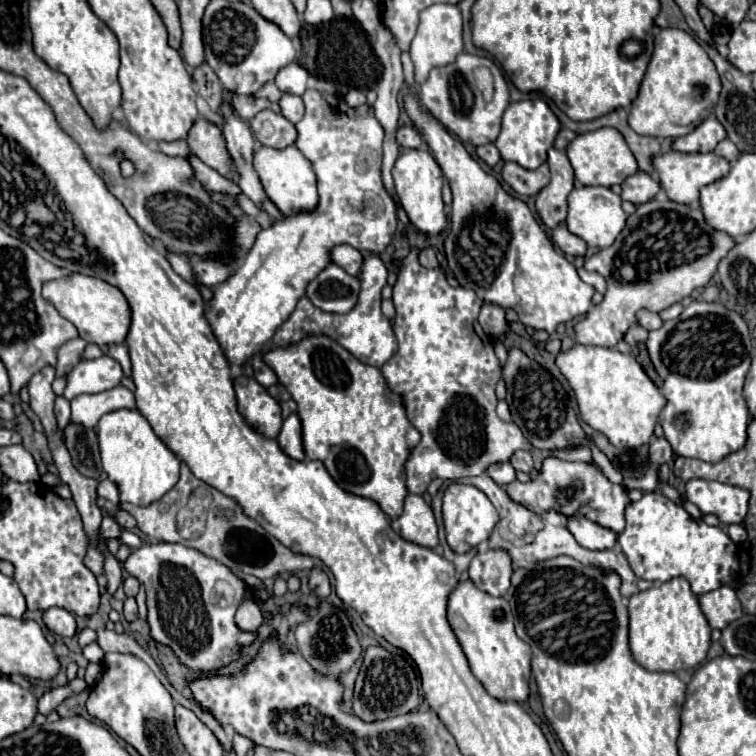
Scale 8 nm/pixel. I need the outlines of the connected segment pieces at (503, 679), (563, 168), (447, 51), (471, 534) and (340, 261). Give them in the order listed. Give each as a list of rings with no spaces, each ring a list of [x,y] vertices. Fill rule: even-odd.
[[[470,580],[460,582],[448,600],[448,622],[462,644],[474,676],[484,684],[488,694],[496,700],[514,700],[518,704],[530,698],[530,660],[532,652],[514,632],[514,618],[504,598],[494,598],[480,592]]]
[[[556,148],[548,150],[548,166],[552,178],[548,186],[536,194],[536,210],[548,228],[556,228],[560,222],[564,222],[568,212],[566,198],[574,188],[574,170],[566,152]]]
[[[434,4],[420,12],[420,26],[410,42],[410,58],[414,64],[414,80],[422,84],[428,78],[428,72],[436,66],[446,66],[456,60],[462,52],[462,14],[458,6],[452,4]]]
[[[458,482],[450,484],[444,490],[442,517],[444,530],[446,530],[446,542],[452,548],[452,552],[456,552],[456,554],[466,554],[470,548],[476,548],[478,544],[486,542],[492,534],[494,524],[498,522],[496,508],[488,500],[488,496],[482,490],[478,490],[476,486],[458,484]]]
[[[336,246],[336,250],[332,250],[332,262],[344,268],[348,274],[358,276],[362,266],[362,254],[352,246]]]

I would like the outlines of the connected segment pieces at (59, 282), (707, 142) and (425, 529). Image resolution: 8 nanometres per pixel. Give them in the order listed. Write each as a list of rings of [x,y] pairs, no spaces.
[[[74,272],[68,274],[68,278],[56,278],[52,282],[44,282],[42,294],[44,300],[52,302],[52,306],[56,306],[56,310],[76,326],[80,338],[84,338],[86,342],[98,346],[124,342],[130,328],[130,306],[116,286],[100,278]]]
[[[710,116],[700,126],[696,126],[696,130],[690,132],[688,136],[674,140],[672,148],[678,152],[712,152],[716,144],[724,138],[726,138],[724,126],[720,126],[720,122],[716,122],[716,118]]]
[[[408,494],[404,500],[404,512],[391,521],[391,528],[404,540],[424,548],[438,546],[438,526],[432,508],[418,494]]]

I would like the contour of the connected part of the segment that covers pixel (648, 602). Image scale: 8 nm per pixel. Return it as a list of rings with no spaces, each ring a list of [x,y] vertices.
[[[672,578],[660,586],[652,586],[640,594],[630,596],[628,604],[630,612],[630,650],[634,660],[646,670],[662,670],[662,672],[678,672],[680,668],[696,668],[710,648],[710,626],[700,610],[698,596],[692,594],[686,578]]]

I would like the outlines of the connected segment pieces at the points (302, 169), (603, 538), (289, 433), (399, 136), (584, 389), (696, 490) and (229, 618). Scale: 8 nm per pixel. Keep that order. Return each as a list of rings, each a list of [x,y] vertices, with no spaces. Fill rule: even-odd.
[[[294,144],[286,146],[282,150],[276,150],[270,146],[260,146],[254,152],[254,168],[264,184],[268,198],[278,206],[278,210],[284,216],[298,214],[298,212],[312,212],[318,206],[316,176],[314,176],[312,164],[304,158],[304,154]]]
[[[582,514],[568,518],[568,530],[576,538],[576,542],[588,550],[610,550],[616,546],[618,538],[616,532],[590,522]]]
[[[290,414],[284,424],[282,430],[278,434],[278,444],[280,448],[294,460],[304,460],[304,448],[302,448],[302,424],[298,414]]]
[[[400,126],[396,132],[396,142],[404,148],[422,148],[420,134],[410,126]]]
[[[574,344],[570,350],[556,356],[556,366],[576,394],[582,420],[606,434],[614,446],[638,448],[652,438],[654,424],[660,410],[666,406],[666,398],[634,356],[622,354],[616,348]]]
[[[690,480],[686,484],[686,500],[696,504],[702,514],[714,514],[726,526],[742,524],[748,512],[748,490],[732,484]]]
[[[142,542],[140,548],[134,548],[132,554],[122,564],[130,576],[138,578],[146,588],[146,602],[148,602],[148,624],[150,624],[150,636],[166,644],[174,650],[174,654],[180,658],[182,664],[186,664],[192,670],[198,670],[202,674],[214,672],[216,668],[228,664],[230,660],[238,658],[238,646],[250,644],[256,634],[252,632],[240,632],[240,628],[234,624],[234,612],[244,600],[246,584],[238,580],[230,568],[216,562],[214,558],[208,558],[200,554],[194,548],[188,548],[184,544],[166,544],[156,542],[148,544]]]

